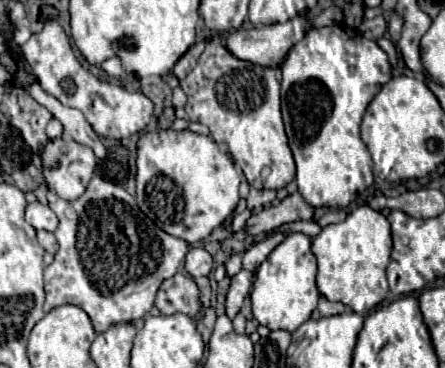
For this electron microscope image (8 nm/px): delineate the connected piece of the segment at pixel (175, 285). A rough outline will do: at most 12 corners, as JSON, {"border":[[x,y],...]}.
{"border":[[176,272],[156,294],[162,314],[200,316],[200,290]]}

